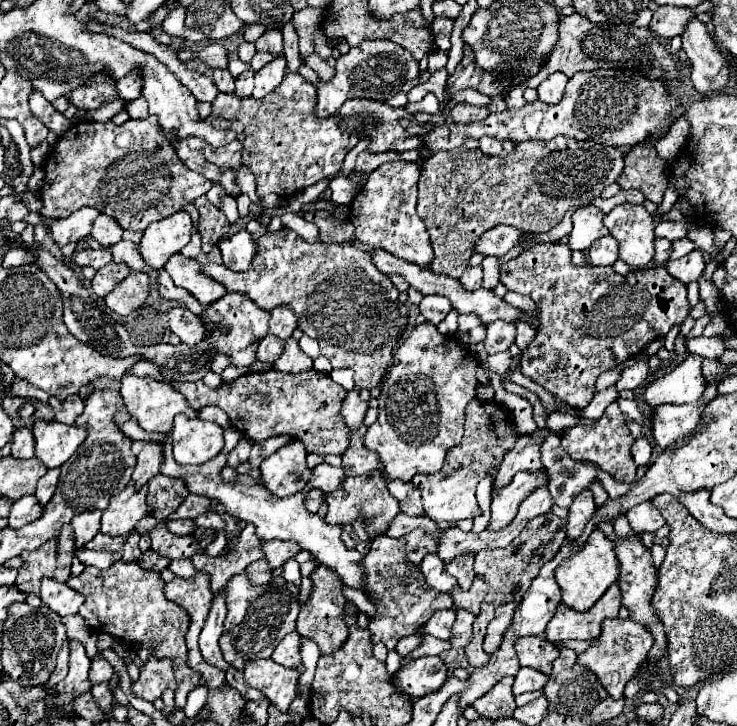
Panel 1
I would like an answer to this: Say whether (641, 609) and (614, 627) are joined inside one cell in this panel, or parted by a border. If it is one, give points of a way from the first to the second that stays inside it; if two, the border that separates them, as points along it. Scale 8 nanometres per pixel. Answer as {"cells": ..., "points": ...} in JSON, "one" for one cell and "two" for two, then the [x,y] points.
{"cells":"two","points":[[630,617],[640,622],[640,625],[645,625],[654,638],[654,646],[649,652],[648,661]]}

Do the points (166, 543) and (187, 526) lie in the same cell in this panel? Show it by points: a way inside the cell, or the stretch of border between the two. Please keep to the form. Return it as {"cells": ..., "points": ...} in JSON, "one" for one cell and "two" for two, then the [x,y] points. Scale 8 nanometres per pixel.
{"cells":"two","points":[[166,521],[166,525],[168,526],[170,533],[173,533],[174,535],[178,534],[179,536],[193,535]]}

